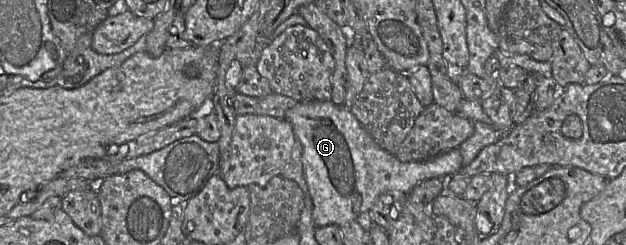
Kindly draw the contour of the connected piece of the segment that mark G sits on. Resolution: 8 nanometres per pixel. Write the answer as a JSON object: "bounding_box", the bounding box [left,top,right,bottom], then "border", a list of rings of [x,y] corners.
{"bounding_box":[284,101,463,227],"border":[[[332,101],[296,102],[286,111],[284,119],[292,125],[296,139],[303,148],[301,160],[314,204],[313,221],[316,227],[332,224],[342,227],[356,220],[361,213],[370,211],[378,198],[389,191],[400,191],[408,195],[422,181],[433,178],[447,180],[463,167],[458,148],[424,161],[399,161],[375,142],[350,109],[344,105],[335,105]]]}

